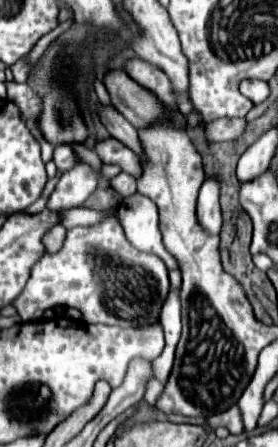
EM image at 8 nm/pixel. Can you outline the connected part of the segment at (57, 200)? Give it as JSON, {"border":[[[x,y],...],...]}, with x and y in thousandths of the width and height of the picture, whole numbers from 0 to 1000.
{"border":[[[281,362],[259,380],[230,385],[216,407],[201,412],[180,447],[173,447],[173,465],[180,470],[223,470],[223,465],[281,465],[309,438],[324,438],[360,398],[410,398],[424,385],[439,385],[424,371],[388,371],[374,367],[360,385],[345,385],[331,371],[317,371],[309,362]]]}

